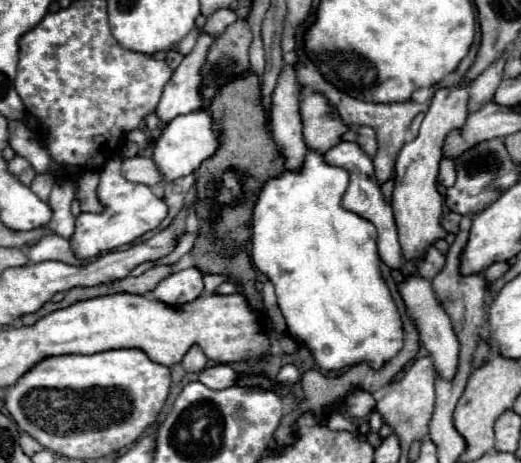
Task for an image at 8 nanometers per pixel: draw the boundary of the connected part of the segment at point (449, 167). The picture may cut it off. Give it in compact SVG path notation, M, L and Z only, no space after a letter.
M442 160L440 162L440 172L438 172L438 182L446 188L454 186L454 180L456 180L456 172L454 172L454 160Z

